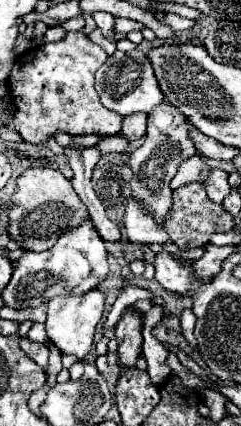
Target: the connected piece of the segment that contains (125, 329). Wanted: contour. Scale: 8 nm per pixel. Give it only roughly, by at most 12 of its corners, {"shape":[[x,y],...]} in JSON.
{"shape":[[126,309],[116,325],[122,369],[142,353],[142,319]]}

